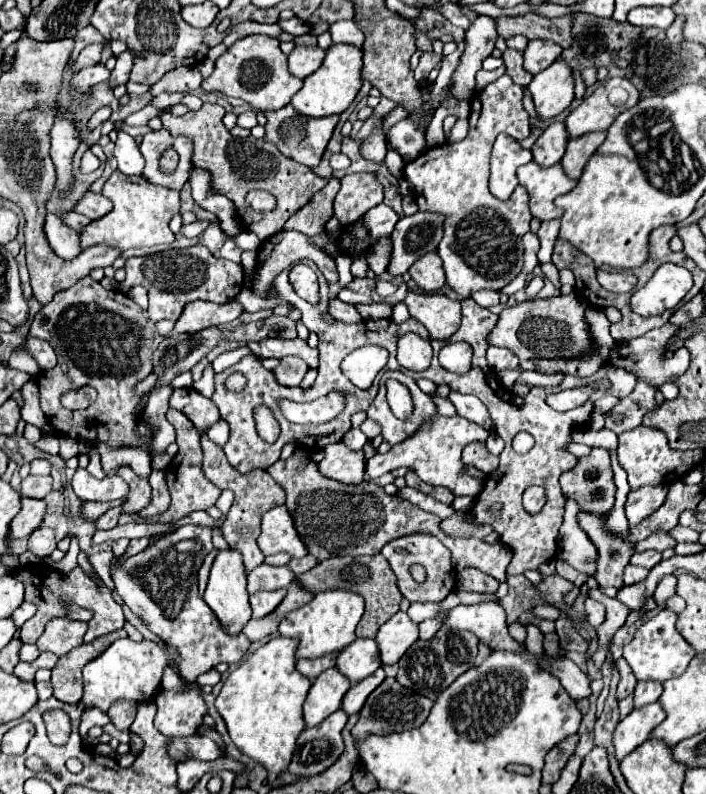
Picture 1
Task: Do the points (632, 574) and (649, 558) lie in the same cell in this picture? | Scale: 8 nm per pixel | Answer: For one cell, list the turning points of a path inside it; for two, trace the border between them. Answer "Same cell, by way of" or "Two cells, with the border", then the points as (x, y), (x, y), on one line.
Two cells, with the border (629, 564), (640, 566), (649, 570)

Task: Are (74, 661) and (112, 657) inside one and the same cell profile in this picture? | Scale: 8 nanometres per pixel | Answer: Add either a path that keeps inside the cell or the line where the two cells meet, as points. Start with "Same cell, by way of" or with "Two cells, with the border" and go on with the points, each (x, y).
Two cells, with the border (81, 704), (81, 696), (83, 695), (81, 672), (84, 665), (92, 661), (92, 659), (99, 657), (116, 639), (127, 636)

